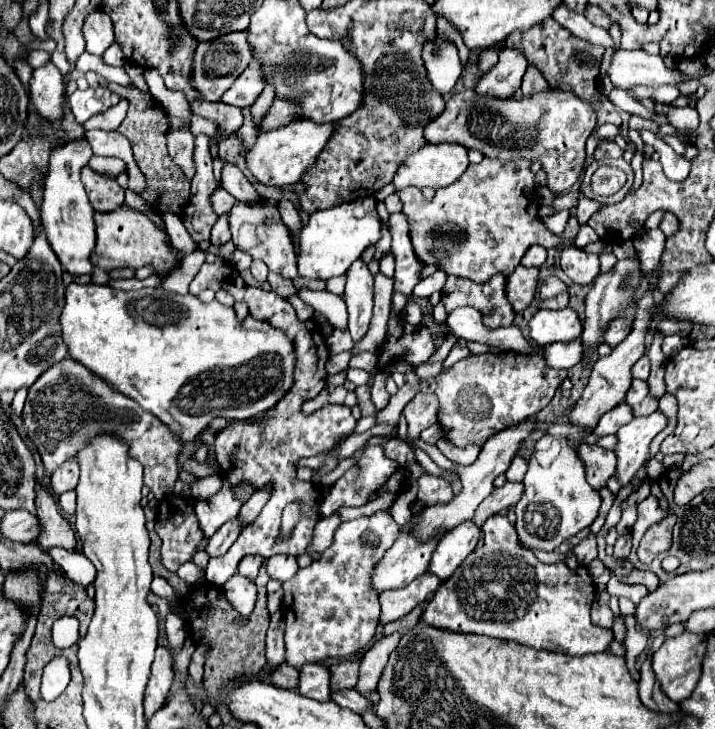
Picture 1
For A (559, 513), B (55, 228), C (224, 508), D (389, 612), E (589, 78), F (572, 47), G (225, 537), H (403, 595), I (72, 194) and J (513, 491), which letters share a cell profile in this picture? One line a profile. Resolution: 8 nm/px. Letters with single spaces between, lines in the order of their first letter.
A
B I
C
D H
E F
G
J

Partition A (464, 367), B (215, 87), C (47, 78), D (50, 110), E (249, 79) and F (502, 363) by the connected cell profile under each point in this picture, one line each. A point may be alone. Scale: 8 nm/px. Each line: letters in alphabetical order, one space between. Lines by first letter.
A F
B
C D
E

